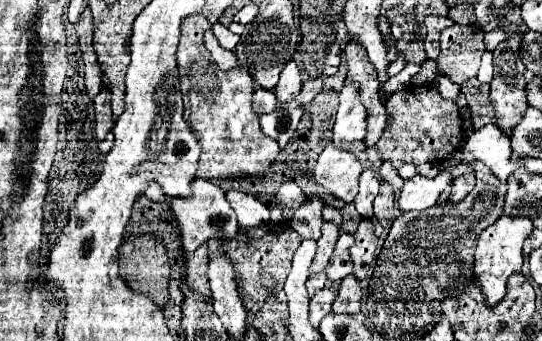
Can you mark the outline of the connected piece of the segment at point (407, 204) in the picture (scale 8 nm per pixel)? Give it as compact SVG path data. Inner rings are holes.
M437 174L435 178L425 176L413 176L405 180L405 186L401 188L399 196L399 208L401 212L413 212L413 210L427 210L437 204L439 194L447 188L449 174Z

